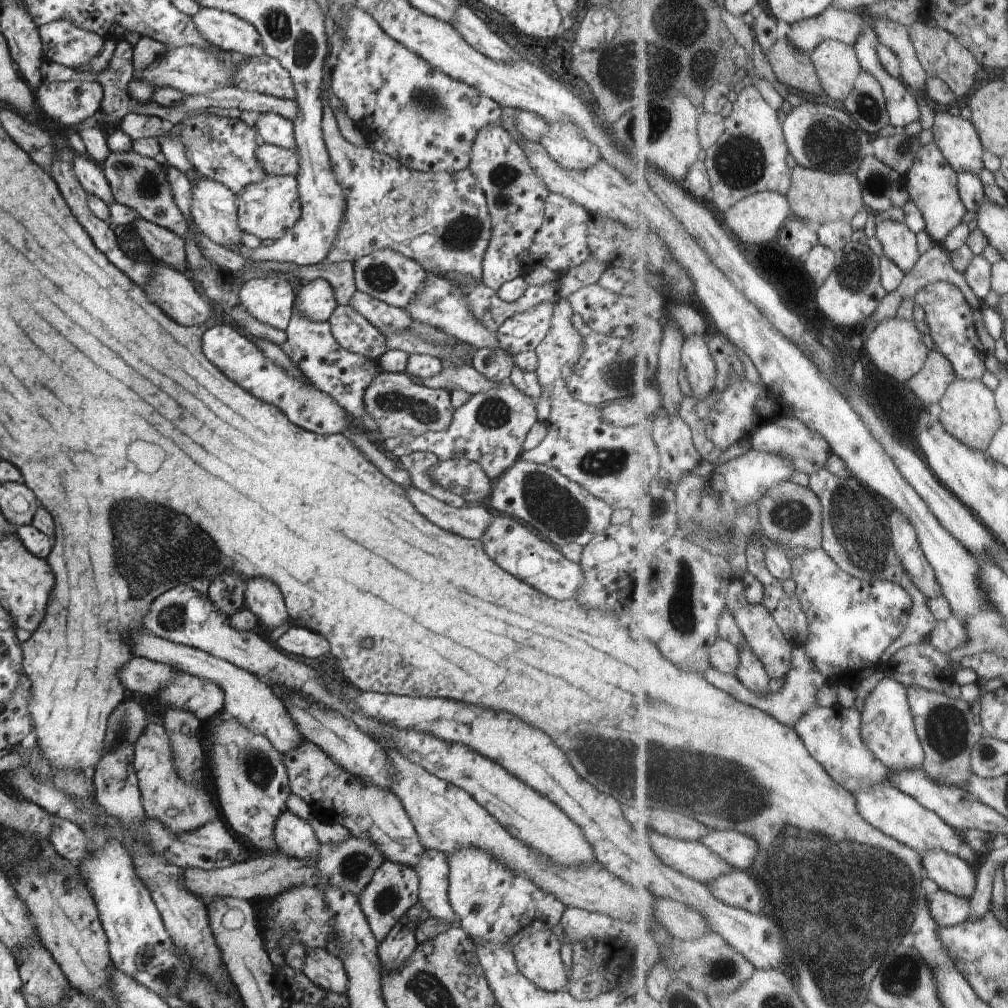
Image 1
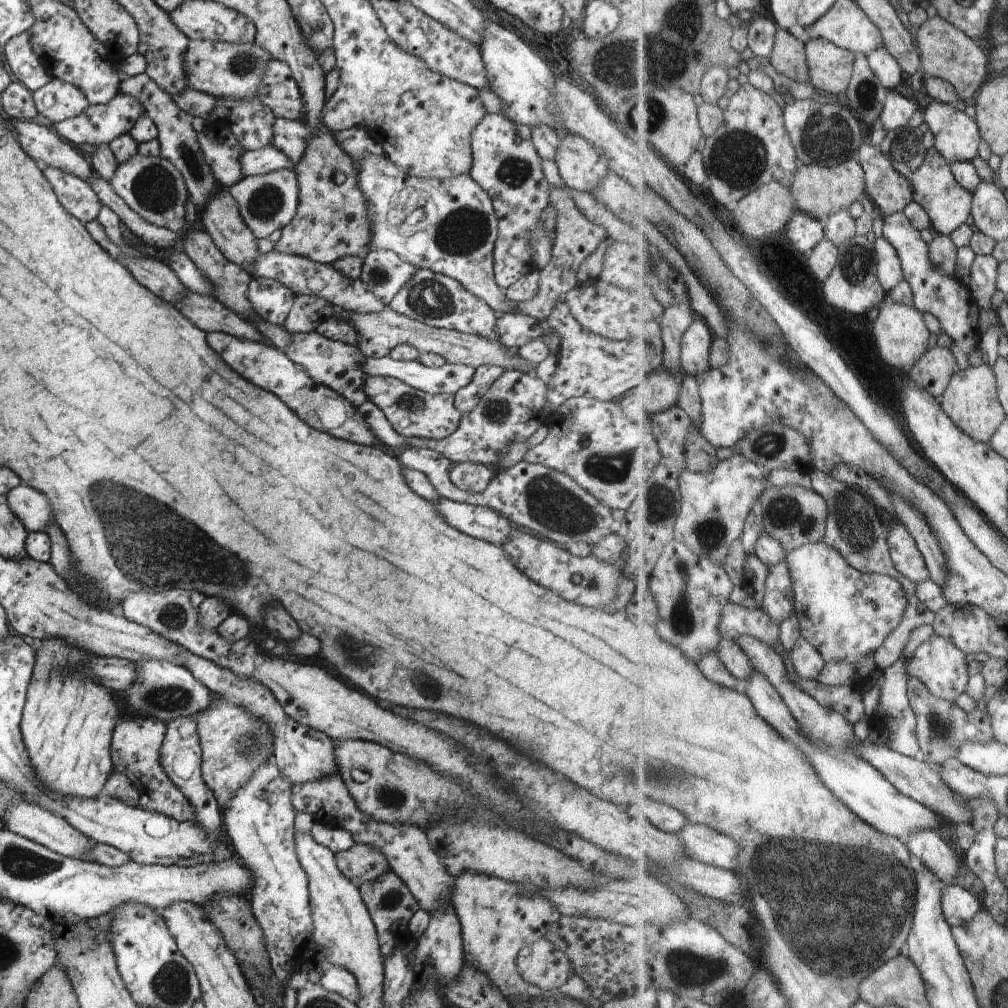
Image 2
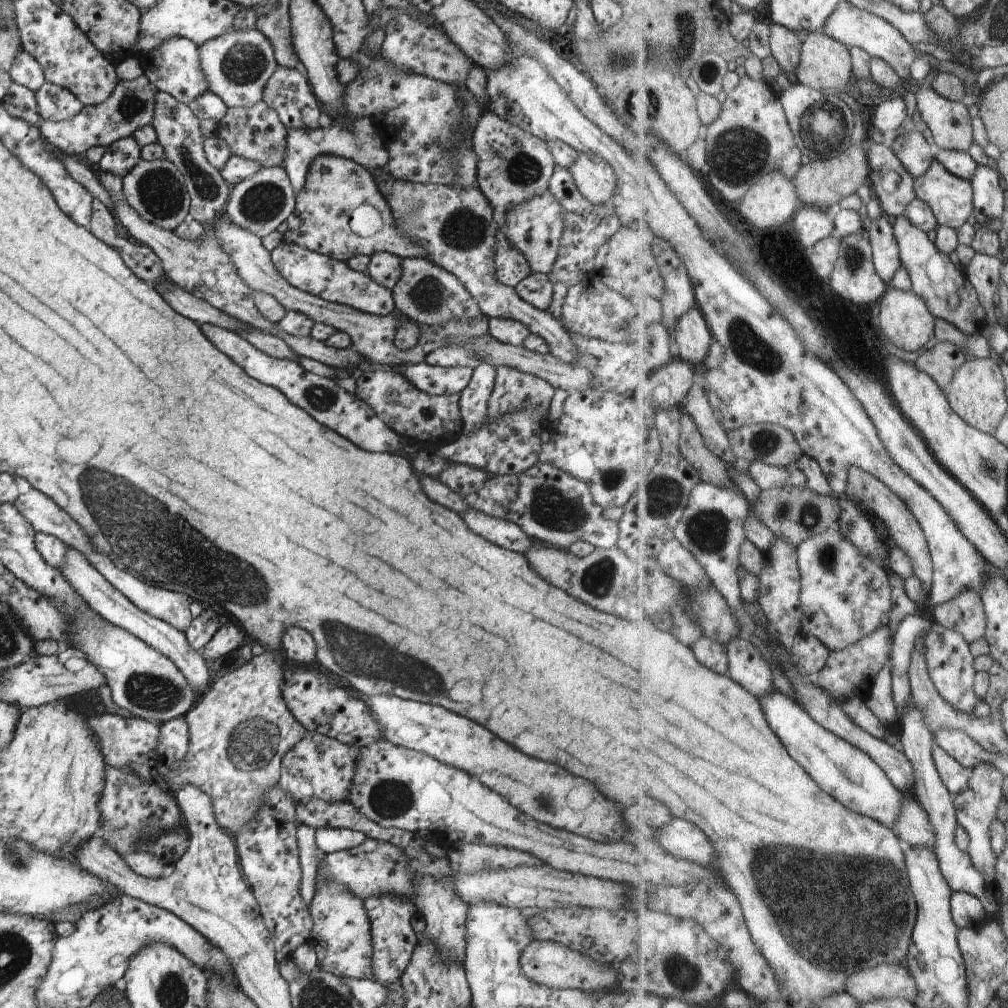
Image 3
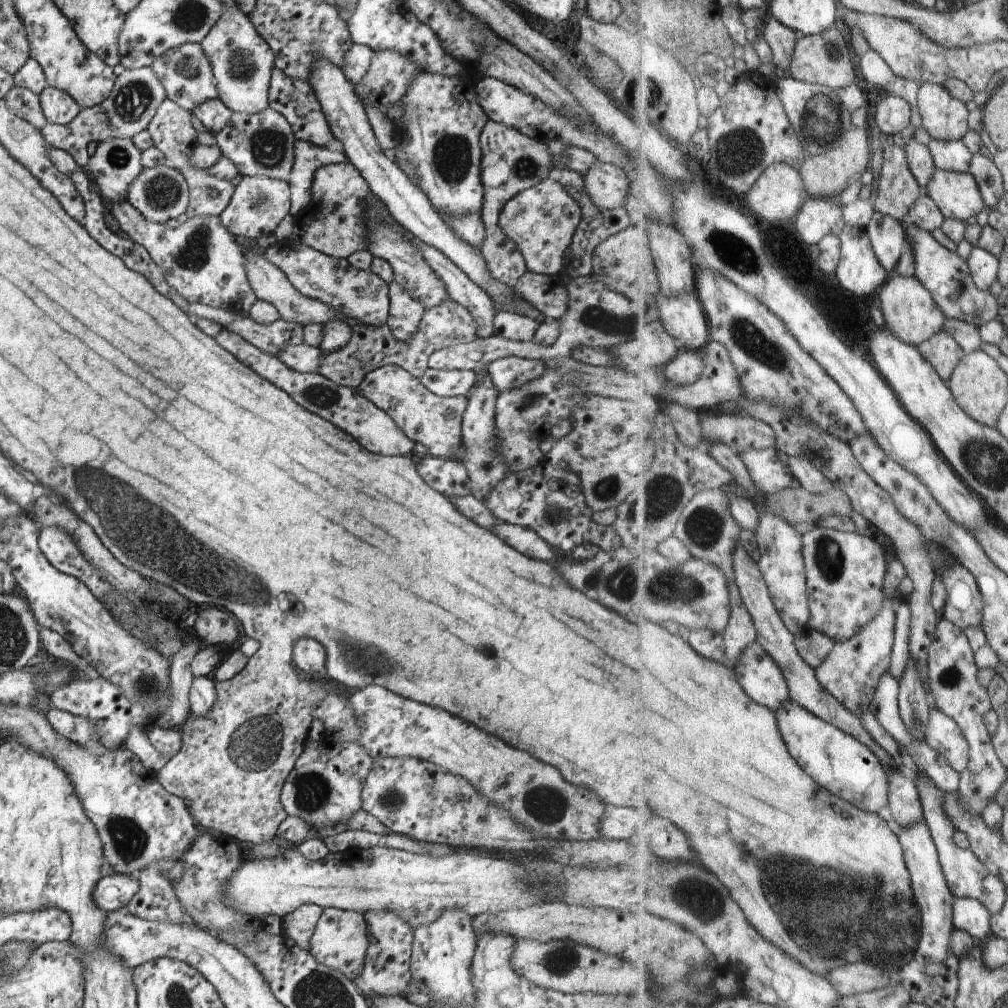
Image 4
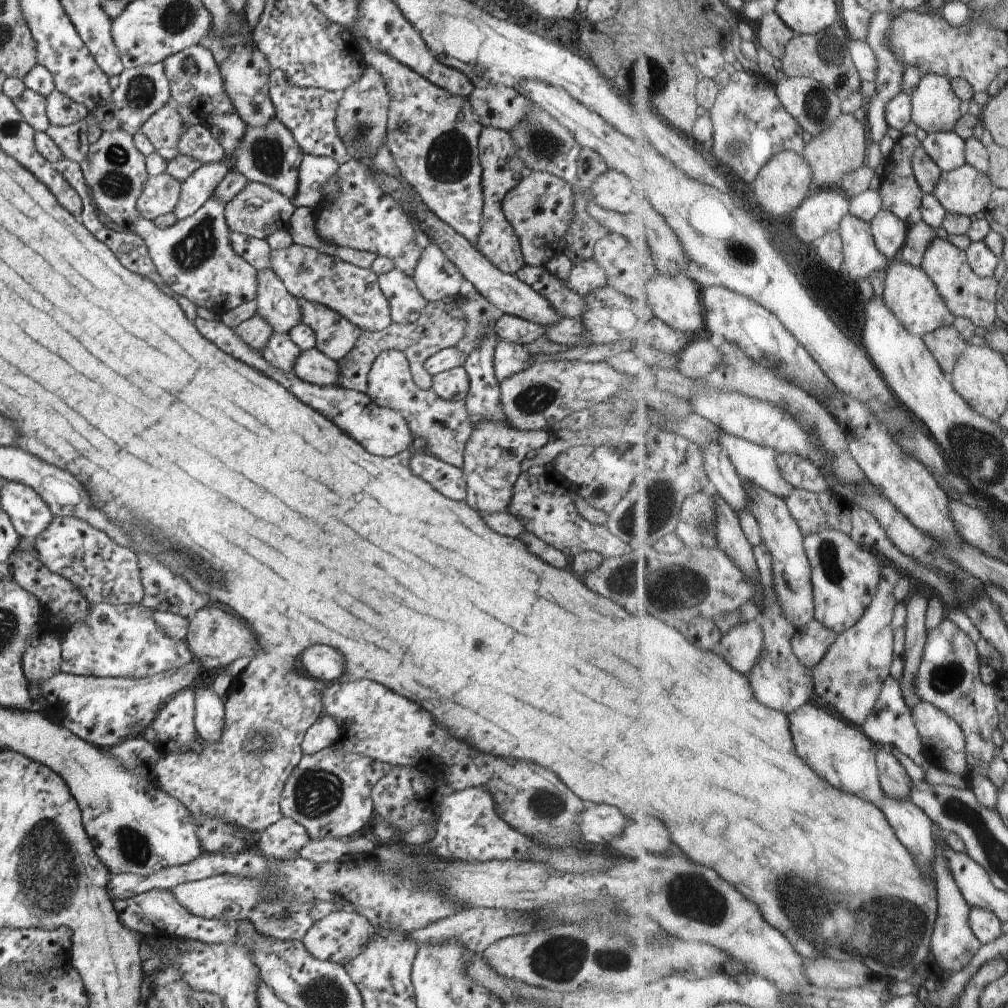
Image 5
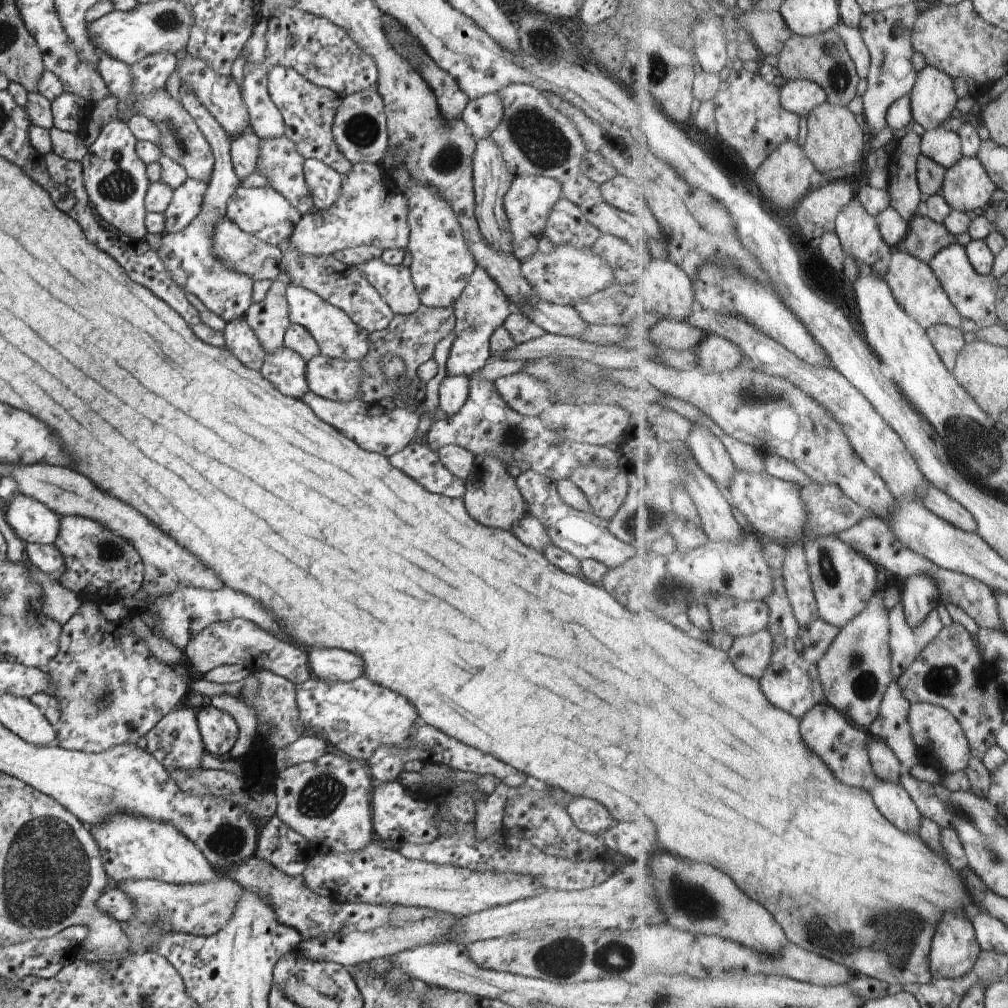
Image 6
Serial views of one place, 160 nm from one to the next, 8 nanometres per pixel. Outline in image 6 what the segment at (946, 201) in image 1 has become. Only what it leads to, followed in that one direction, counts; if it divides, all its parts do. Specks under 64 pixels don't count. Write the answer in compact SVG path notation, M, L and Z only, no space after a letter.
M966 157L949 169L940 194L955 208L974 215L993 201L999 189L980 157Z

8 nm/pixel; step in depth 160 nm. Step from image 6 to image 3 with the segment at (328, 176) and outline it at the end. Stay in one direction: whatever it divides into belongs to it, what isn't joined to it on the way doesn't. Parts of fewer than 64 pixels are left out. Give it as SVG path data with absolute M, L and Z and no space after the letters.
M369 118L354 120L350 126L342 126L338 121L333 121L328 128L319 126L316 130L287 129L286 144L283 167L290 179L295 196L304 190L306 175L309 173L314 158L322 156L322 154L353 160L370 171L386 168L390 160L388 148L378 134L374 122Z

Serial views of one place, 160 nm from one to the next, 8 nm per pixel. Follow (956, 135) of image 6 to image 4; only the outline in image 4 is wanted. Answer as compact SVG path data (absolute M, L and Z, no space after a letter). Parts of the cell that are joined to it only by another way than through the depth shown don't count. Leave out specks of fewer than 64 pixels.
M937 140L929 144L934 152L939 169L971 172L974 152L965 140Z

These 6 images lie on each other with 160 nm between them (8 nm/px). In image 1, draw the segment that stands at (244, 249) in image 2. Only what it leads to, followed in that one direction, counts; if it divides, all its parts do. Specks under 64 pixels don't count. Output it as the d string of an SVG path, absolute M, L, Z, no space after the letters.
M195 176L192 181L191 188L190 214L191 222L200 232L203 232L208 238L210 238L210 240L213 240L215 243L234 250L234 245L241 244L242 232L241 228L238 226L237 212L238 207L236 195L227 186L207 178L202 178L201 176Z

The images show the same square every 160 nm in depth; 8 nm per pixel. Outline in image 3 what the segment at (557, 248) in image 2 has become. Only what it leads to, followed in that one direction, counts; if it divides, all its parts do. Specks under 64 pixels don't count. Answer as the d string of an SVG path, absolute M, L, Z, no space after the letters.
M556 167L550 180L548 189L552 192L552 196L560 202L562 210L564 210L564 219L566 223L566 231L562 234L560 240L560 250L558 258L552 266L552 270L547 274L552 285L555 282L564 282L569 288L578 282L583 282L594 271L594 258L600 246L603 246L620 230L622 220L616 216L616 210L613 202L605 205L591 204L576 188L572 174L567 169Z

